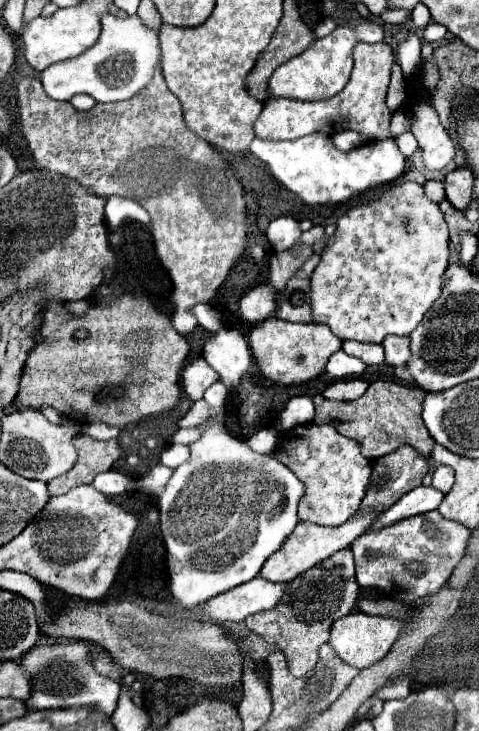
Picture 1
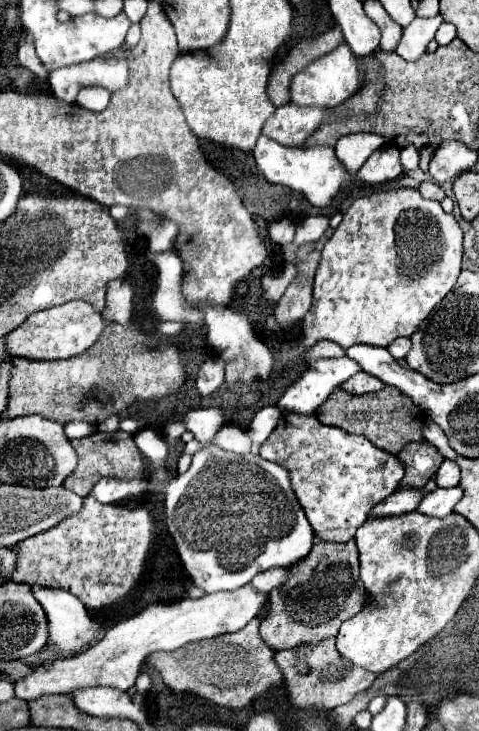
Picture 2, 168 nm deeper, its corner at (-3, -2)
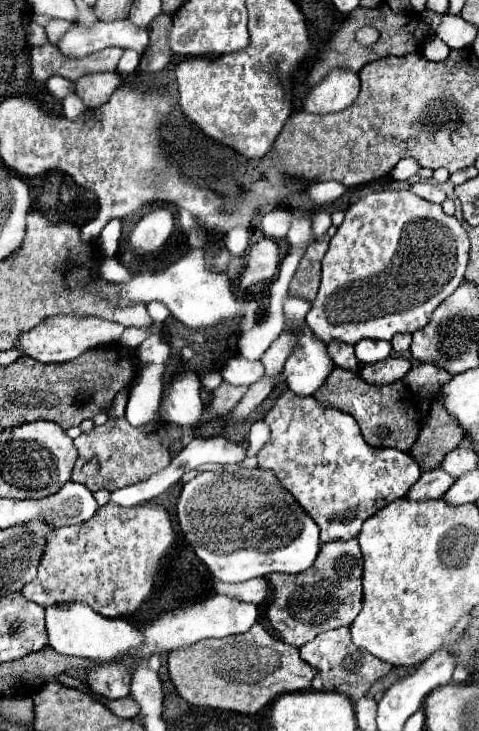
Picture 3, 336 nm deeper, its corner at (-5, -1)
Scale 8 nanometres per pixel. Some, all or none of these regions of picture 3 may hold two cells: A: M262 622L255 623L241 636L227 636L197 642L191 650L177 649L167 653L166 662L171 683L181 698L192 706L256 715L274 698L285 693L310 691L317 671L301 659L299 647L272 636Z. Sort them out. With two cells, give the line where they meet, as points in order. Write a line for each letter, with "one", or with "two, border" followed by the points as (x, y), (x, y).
A: one

